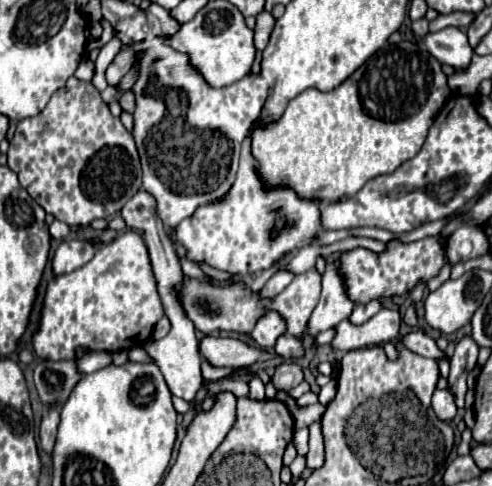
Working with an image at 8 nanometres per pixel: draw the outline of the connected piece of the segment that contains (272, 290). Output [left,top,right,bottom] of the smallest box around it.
[261,270,295,298]

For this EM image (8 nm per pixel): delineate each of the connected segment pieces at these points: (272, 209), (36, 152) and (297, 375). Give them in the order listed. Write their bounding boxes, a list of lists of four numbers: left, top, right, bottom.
[[177,136,319,276],[7,78,141,226],[271,362,303,392]]

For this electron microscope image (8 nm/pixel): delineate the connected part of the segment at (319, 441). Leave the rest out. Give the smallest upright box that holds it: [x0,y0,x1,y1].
[307,424,325,470]

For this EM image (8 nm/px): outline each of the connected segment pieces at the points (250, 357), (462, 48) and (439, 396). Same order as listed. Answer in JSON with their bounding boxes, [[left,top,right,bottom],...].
[[199,336,277,368],[423,28,473,70],[431,390,457,420]]

